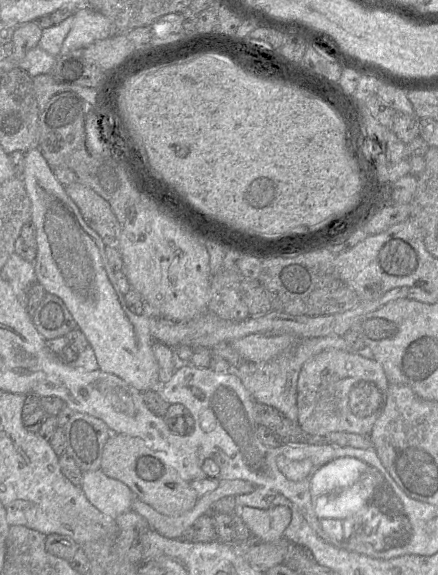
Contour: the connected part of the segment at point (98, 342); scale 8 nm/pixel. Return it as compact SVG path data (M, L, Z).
M39 148L25 153L21 179L31 202L31 221L36 233L36 281L47 293L58 296L64 302L77 323L77 329L83 332L92 347L101 371L118 376L140 392L159 387L159 367L153 351L155 341L150 331L150 317L133 313L120 290L112 287L104 268L109 266L105 255L105 241L84 221L78 207L55 178Z

